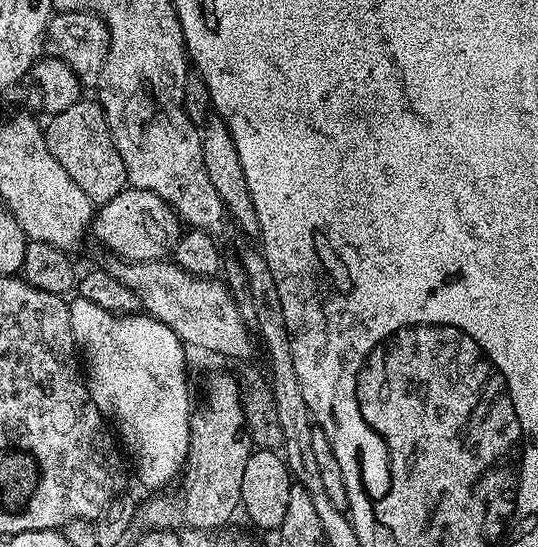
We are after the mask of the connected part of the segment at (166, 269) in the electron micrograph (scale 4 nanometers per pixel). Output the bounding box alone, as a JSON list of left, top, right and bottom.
[105,259,251,357]

